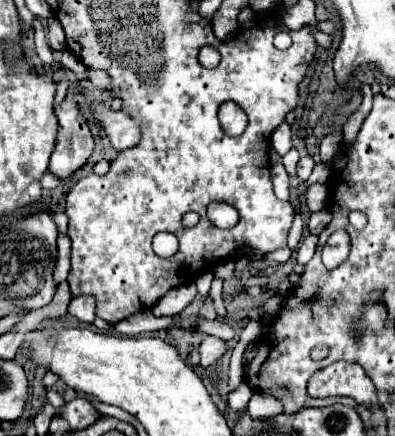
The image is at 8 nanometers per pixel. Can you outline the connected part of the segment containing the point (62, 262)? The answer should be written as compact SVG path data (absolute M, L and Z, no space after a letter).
M60 232L60 236L58 236L58 260L56 260L56 268L54 268L56 288L66 280L68 270L70 270L70 238Z

